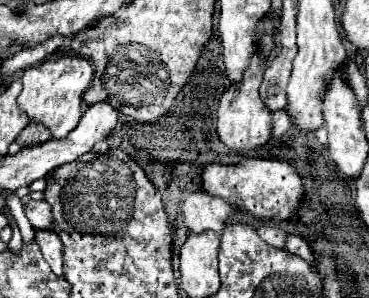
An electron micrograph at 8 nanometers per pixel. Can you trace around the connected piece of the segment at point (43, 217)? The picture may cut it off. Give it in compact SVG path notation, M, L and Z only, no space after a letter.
M31 200L25 206L25 214L31 222L31 226L35 230L53 230L53 214L51 214L51 206L43 200L43 202L35 202Z

